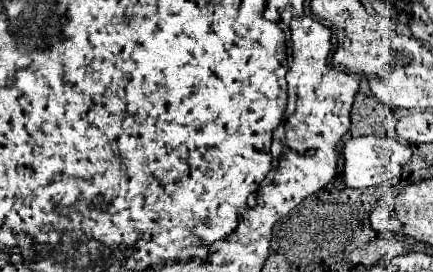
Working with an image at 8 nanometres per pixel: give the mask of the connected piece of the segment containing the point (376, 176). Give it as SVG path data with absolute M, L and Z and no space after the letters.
M359 136L351 138L343 146L343 182L349 188L369 188L379 186L391 178L397 178L403 168L411 160L411 148L391 140L391 138L379 138L379 136Z

